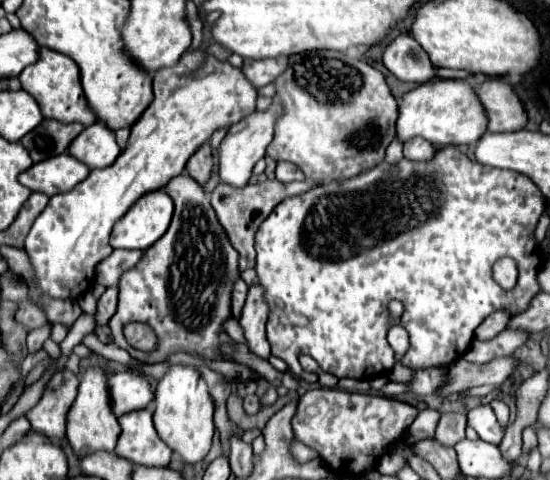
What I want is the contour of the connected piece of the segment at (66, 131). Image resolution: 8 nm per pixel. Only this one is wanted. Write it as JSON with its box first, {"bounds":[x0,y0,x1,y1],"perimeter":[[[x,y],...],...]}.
{"bounds":[21,119,83,163],"perimeter":[[[43,119],[29,135],[21,139],[21,145],[29,151],[33,163],[39,163],[43,159],[61,155],[67,151],[71,141],[83,131],[83,125],[69,123],[63,125],[53,119]]]}

